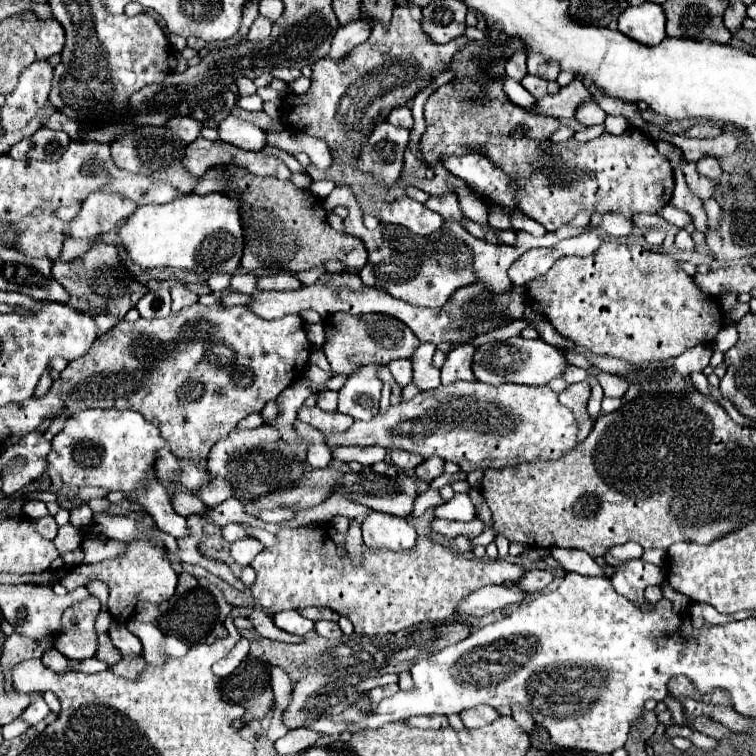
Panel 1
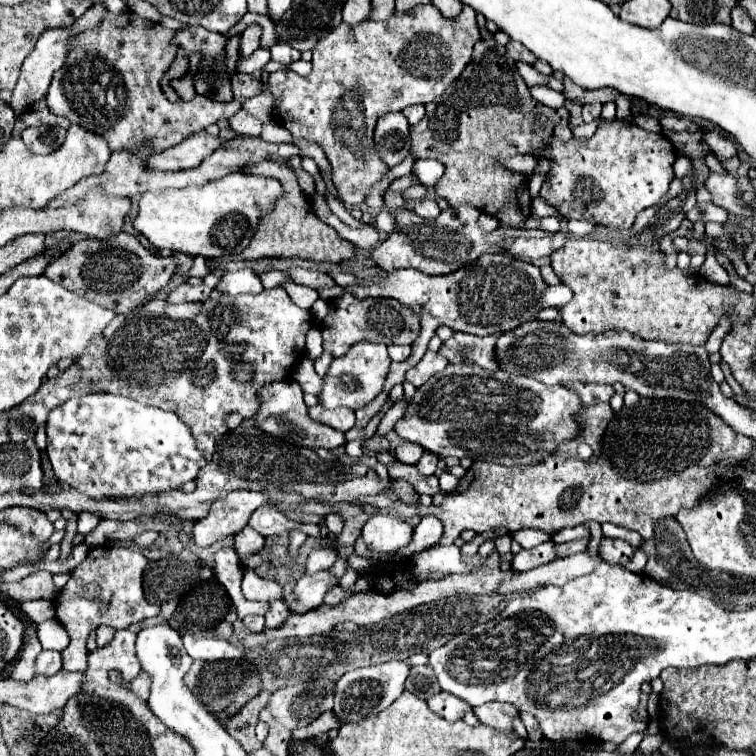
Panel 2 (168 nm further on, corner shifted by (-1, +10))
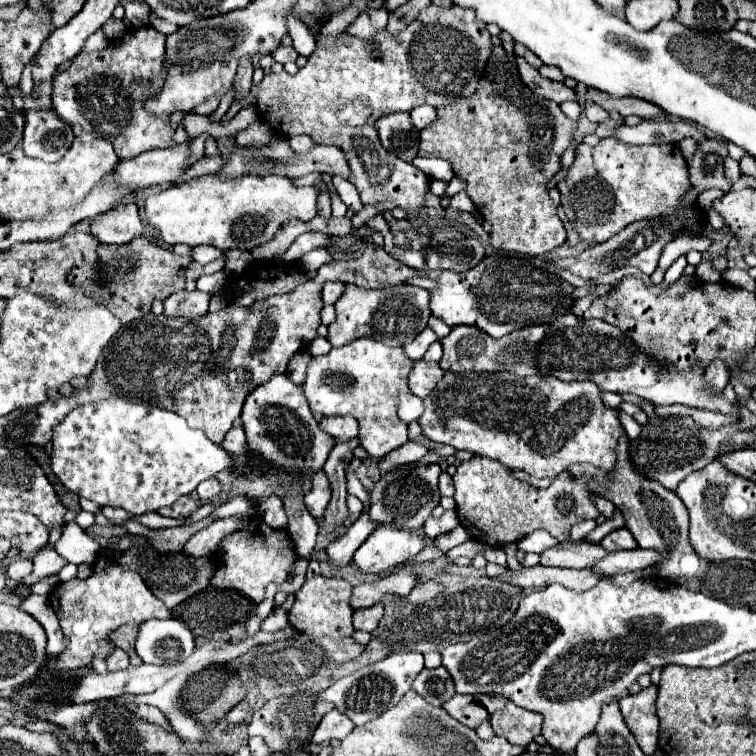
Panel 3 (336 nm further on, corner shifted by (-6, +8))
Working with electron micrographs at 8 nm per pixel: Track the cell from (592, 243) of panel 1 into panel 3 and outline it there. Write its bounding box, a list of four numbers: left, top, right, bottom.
[419,47,577,257]

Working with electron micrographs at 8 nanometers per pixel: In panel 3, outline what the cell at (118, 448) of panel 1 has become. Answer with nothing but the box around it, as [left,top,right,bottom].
[51,397,231,517]

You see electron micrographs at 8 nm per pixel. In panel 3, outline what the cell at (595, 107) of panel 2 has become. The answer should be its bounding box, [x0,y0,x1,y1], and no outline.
[585,103,609,123]

